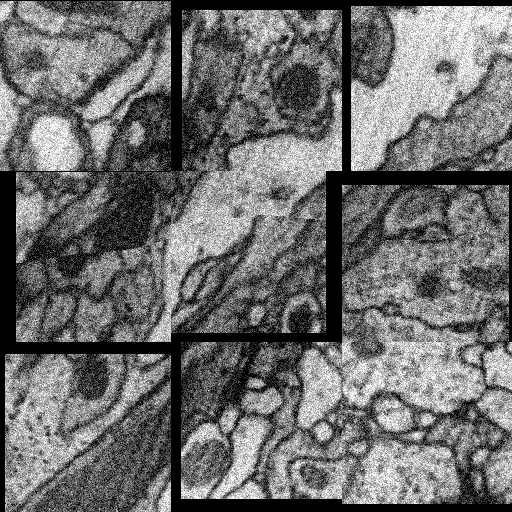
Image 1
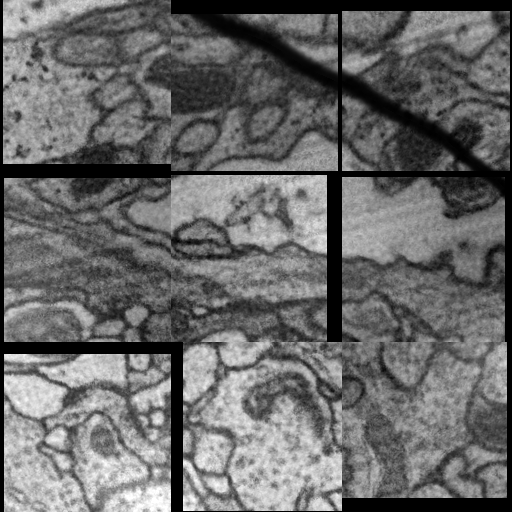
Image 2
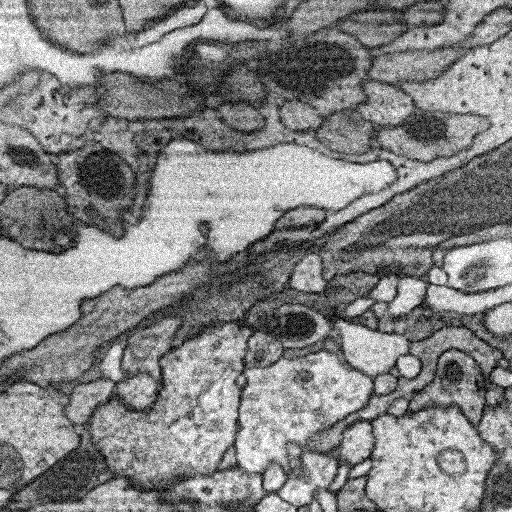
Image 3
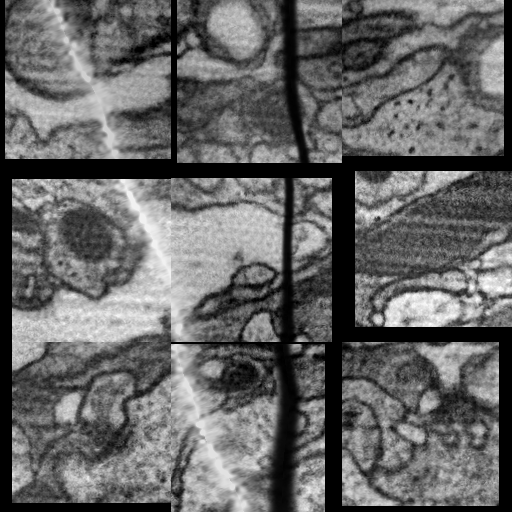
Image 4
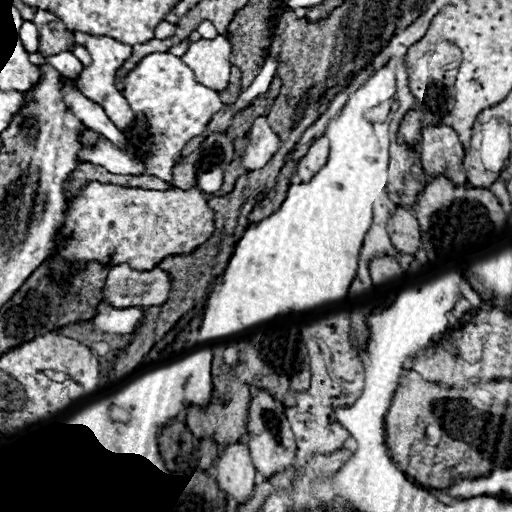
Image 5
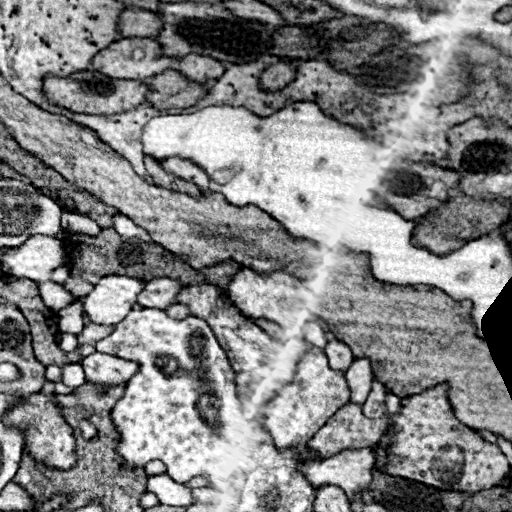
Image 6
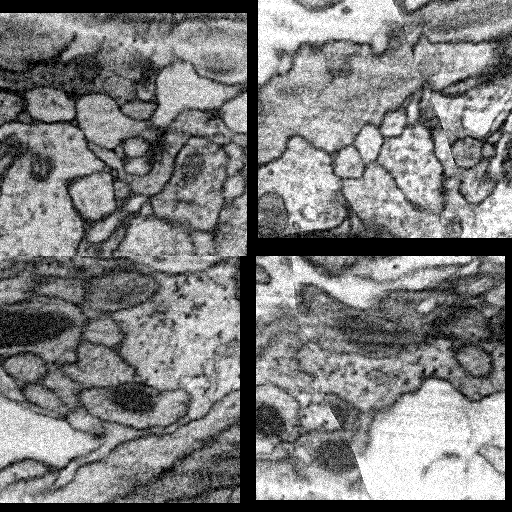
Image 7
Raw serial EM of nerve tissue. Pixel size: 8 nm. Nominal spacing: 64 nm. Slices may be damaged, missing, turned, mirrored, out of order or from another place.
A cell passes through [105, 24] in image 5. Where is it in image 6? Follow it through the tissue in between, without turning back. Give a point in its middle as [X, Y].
[47, 438]

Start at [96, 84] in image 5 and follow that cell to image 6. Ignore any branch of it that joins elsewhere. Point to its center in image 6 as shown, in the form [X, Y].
[103, 369]

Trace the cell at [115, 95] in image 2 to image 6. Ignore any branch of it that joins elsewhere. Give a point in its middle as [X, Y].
[142, 23]

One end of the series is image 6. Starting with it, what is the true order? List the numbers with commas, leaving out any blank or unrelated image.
6, 7, 2, 1, 3, 4, 5

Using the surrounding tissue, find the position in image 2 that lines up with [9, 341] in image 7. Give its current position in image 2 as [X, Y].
[213, 101]

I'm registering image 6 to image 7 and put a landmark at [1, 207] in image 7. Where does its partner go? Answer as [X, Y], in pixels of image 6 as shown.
[193, 403]

